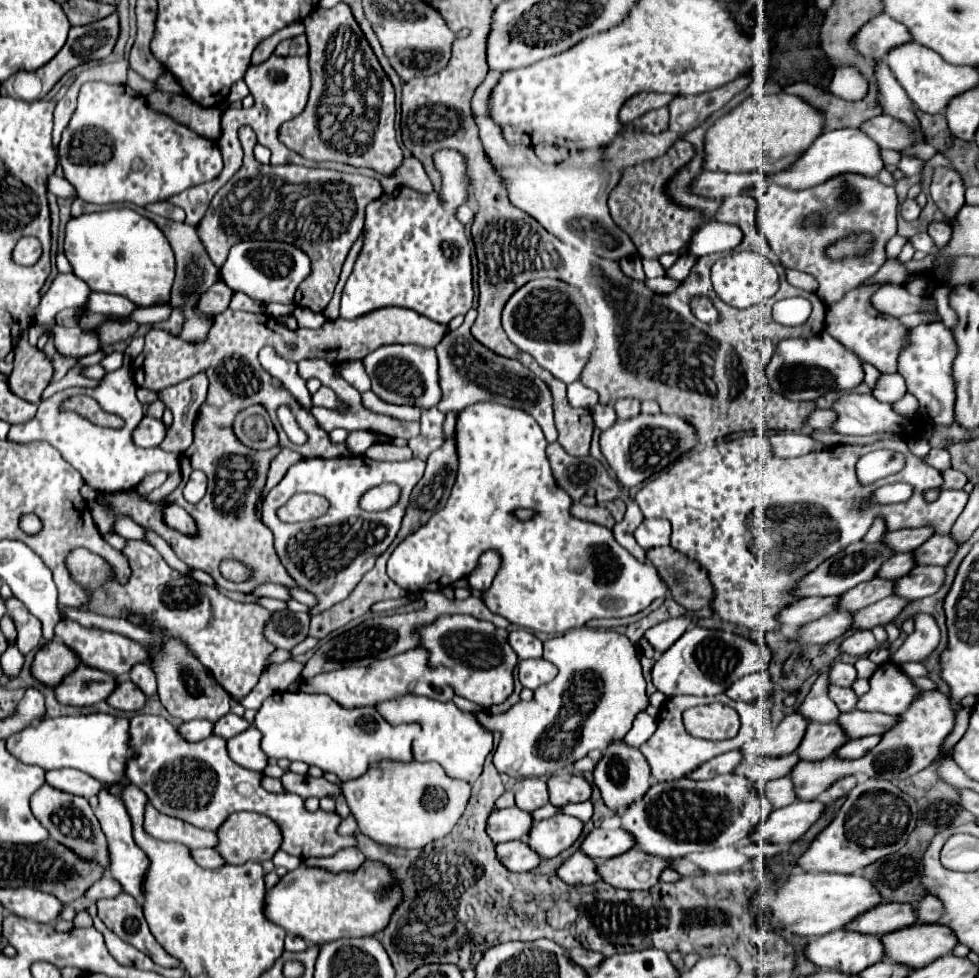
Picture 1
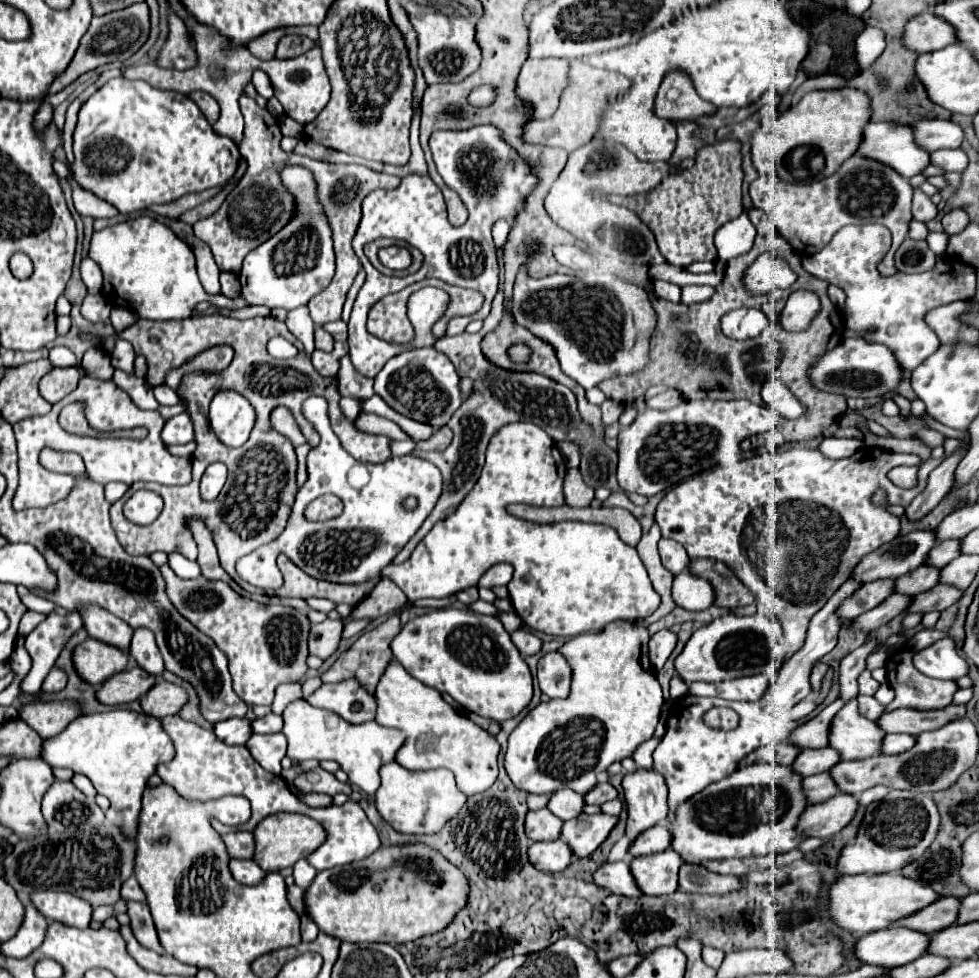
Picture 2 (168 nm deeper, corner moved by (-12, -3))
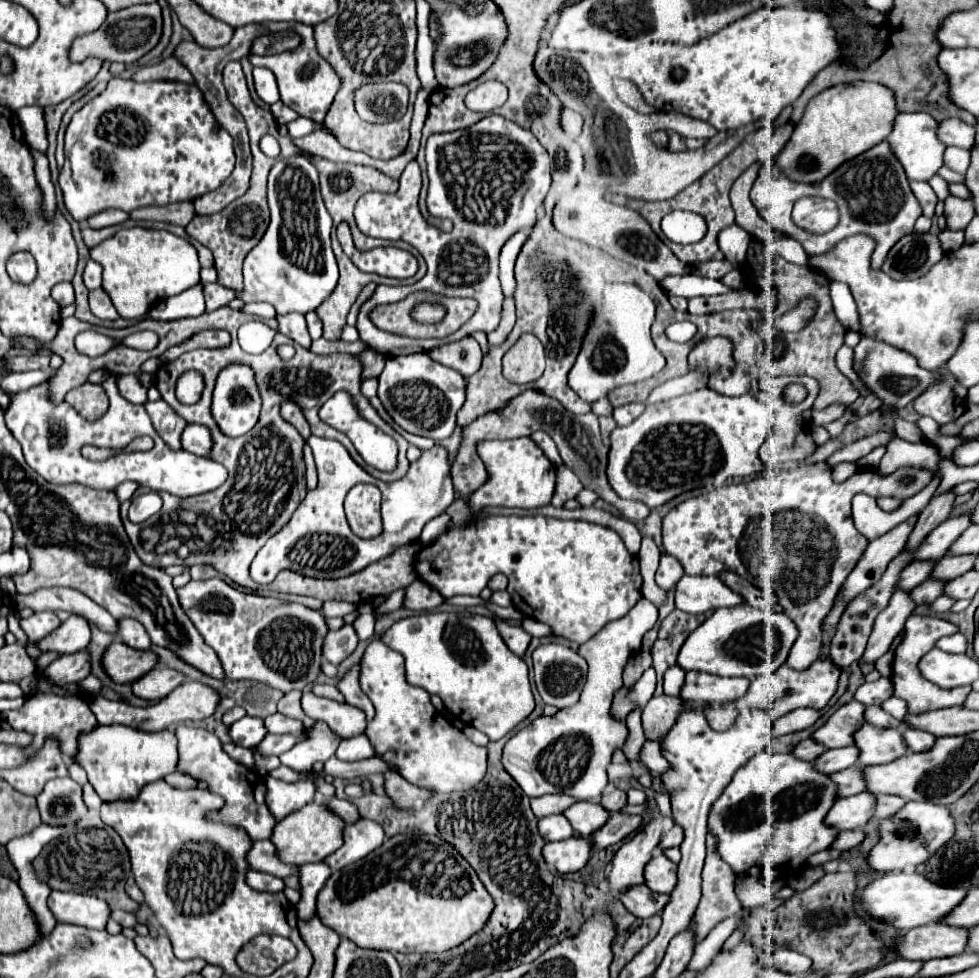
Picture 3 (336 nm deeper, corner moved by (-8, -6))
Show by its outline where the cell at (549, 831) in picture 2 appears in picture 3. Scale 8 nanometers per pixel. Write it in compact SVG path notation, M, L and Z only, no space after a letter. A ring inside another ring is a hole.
M562 814L540 818L538 820L538 832L542 834L542 838L546 842L550 842L550 840L564 840L564 838L570 838L574 834L570 822L566 818L562 818Z

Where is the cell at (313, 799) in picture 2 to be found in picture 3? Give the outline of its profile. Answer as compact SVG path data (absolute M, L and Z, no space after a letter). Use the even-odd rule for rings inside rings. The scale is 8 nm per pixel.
M332 798L332 800L326 802L326 808L328 808L330 812L334 812L336 816L340 816L340 818L342 818L344 822L348 822L348 824L352 824L354 820L358 820L358 810L356 810L356 806L354 806L352 802L348 802L348 800Z

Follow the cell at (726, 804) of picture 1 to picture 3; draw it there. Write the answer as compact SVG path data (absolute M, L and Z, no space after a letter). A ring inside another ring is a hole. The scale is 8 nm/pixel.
M770 750L756 754L746 766L736 772L732 782L714 802L714 806L710 806L708 832L716 838L718 856L730 864L737 879L740 876L752 878L764 884L768 890L772 890L778 880L785 886L793 876L787 874L800 872L806 866L808 856L820 850L828 850L828 846L836 838L838 830L828 828L822 822L830 806L834 804L834 792L836 786L830 782L830 778L816 772L810 762L802 762L792 754L776 754Z

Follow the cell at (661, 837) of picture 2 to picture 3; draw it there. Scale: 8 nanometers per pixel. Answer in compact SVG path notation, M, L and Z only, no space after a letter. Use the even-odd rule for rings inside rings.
M672 826L664 836L662 836L662 840L660 840L660 844L658 844L658 848L660 850L668 850L668 848L674 848L674 846L680 846L680 842L682 842L682 838L684 838L684 834L682 834L682 828L680 826Z

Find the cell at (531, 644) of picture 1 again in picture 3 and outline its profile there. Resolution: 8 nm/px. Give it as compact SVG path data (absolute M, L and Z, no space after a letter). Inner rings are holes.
M496 620L496 626L498 626L498 632L500 632L502 640L506 642L506 646L508 646L514 654L524 656L528 644L530 644L530 640L532 640L532 636L530 636L528 632L524 632L520 626L510 626L510 624L500 622L500 620Z

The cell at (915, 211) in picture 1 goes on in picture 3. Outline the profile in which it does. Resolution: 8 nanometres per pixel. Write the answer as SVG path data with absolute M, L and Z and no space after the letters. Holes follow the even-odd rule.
M910 182L910 188L914 192L914 196L918 198L920 206L922 206L922 214L932 218L934 216L934 206L938 202L936 194L932 192L932 188L928 186L928 182Z

